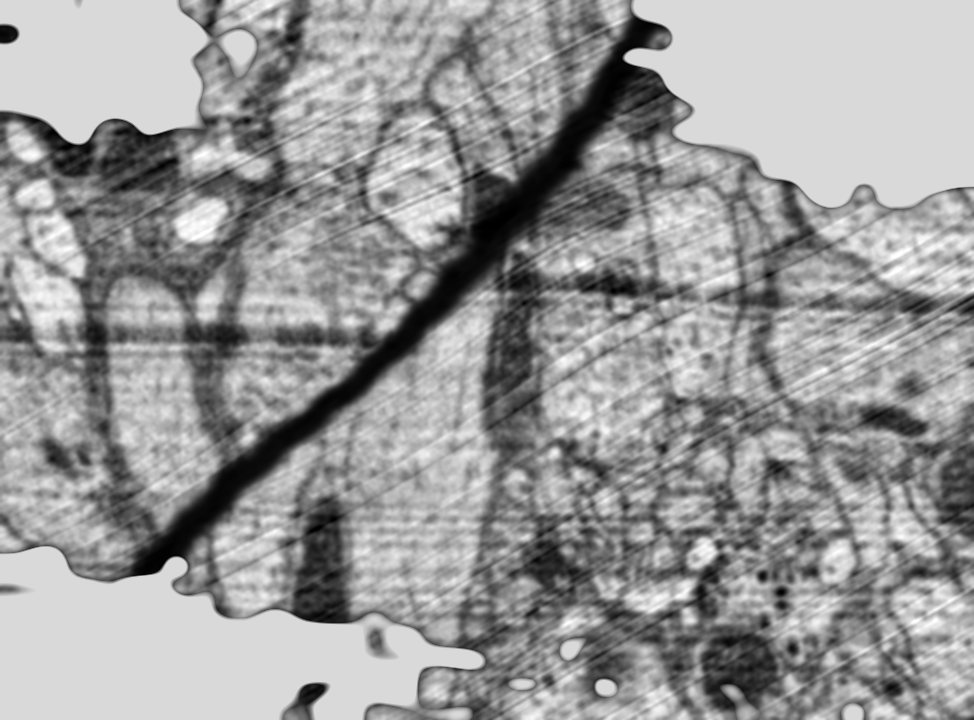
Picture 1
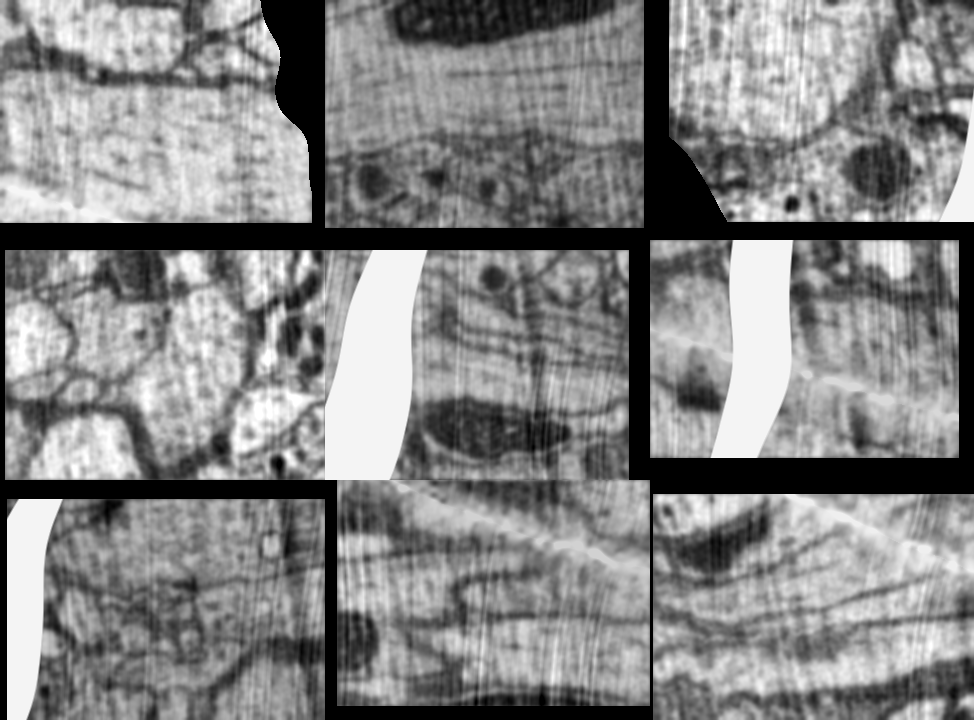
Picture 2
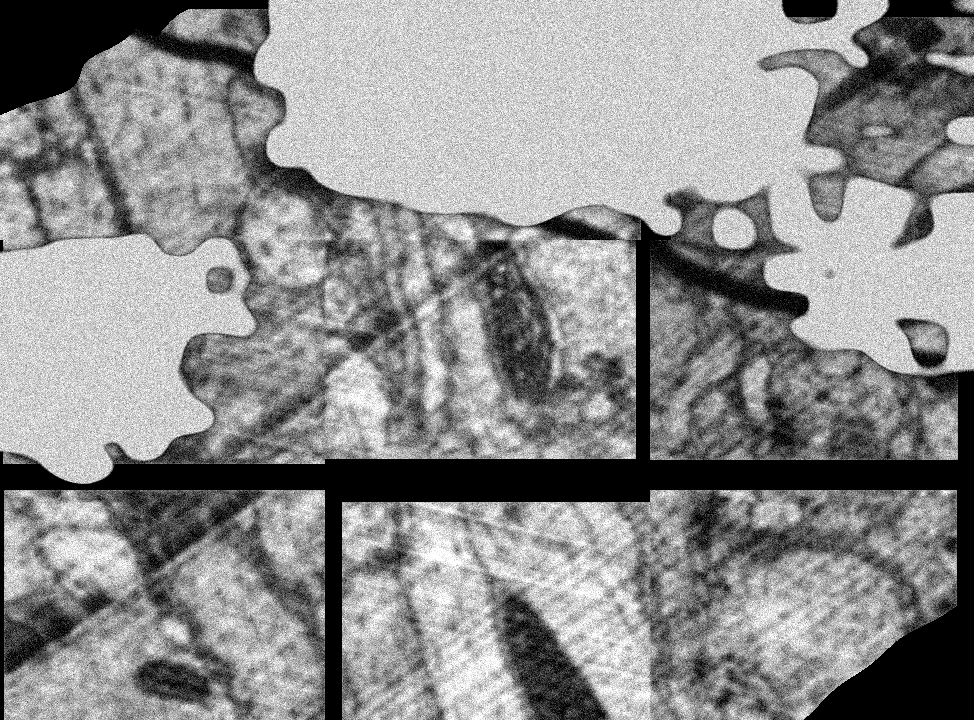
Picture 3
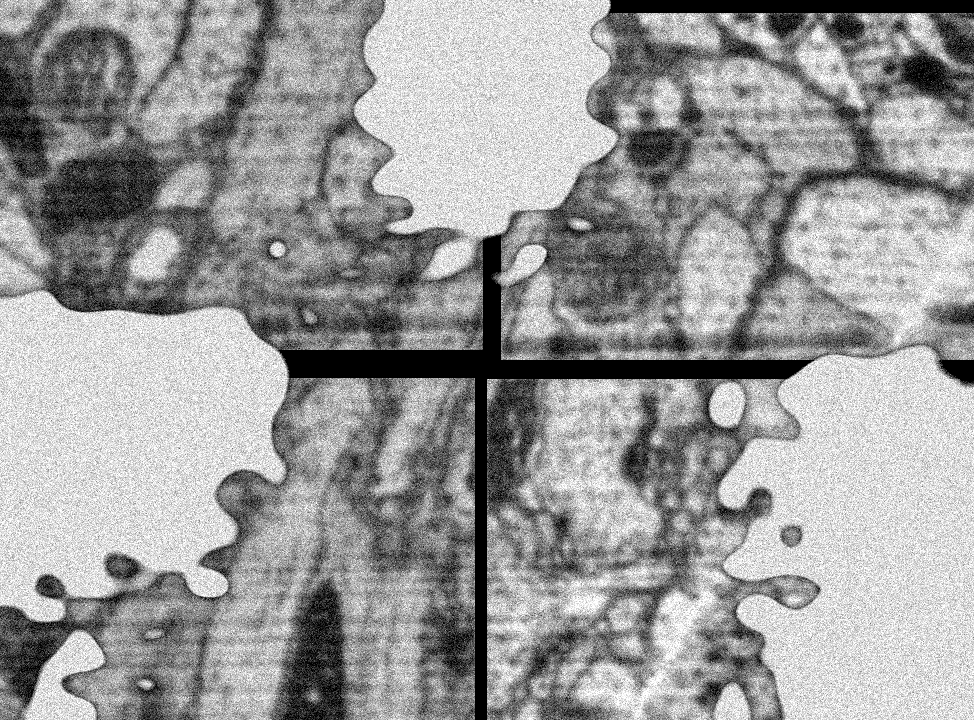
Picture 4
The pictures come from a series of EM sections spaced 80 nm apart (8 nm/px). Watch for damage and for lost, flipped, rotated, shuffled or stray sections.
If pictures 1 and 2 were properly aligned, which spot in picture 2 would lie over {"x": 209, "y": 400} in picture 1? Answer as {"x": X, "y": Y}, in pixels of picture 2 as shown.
{"x": 684, "y": 274}

